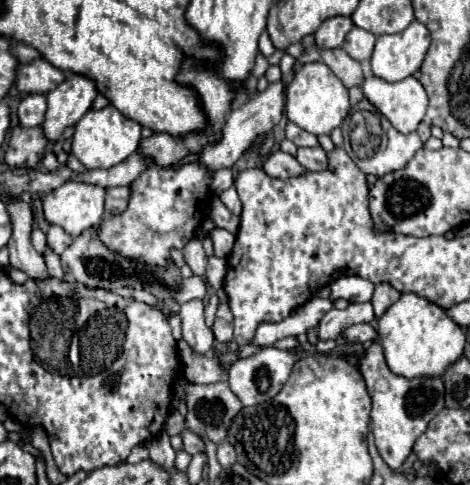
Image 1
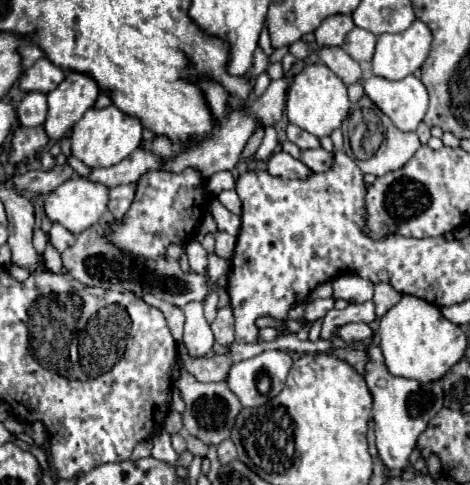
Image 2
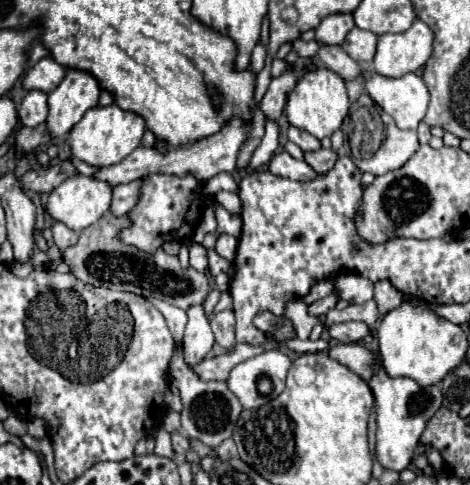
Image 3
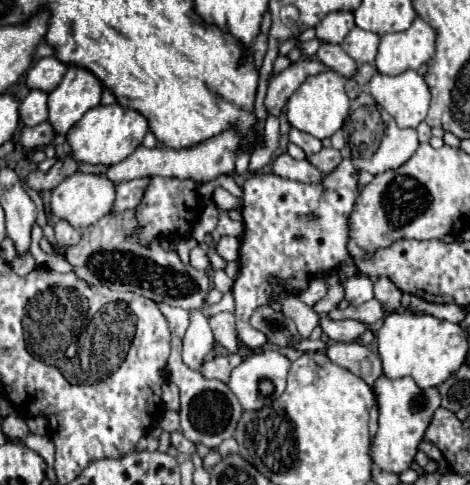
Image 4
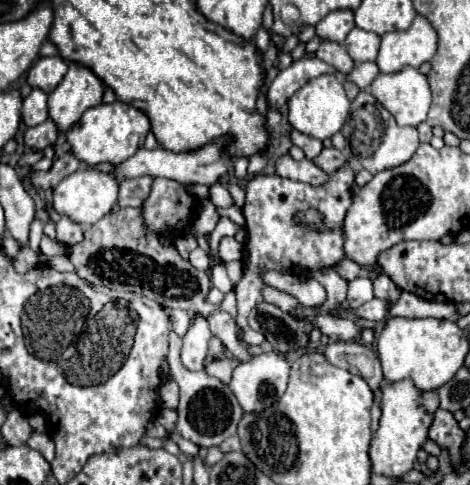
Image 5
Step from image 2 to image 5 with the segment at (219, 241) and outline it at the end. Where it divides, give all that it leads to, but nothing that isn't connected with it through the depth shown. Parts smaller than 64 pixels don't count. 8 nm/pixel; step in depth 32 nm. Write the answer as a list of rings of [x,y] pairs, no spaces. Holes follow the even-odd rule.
[[[222,238],[220,240],[220,248],[218,248],[218,256],[224,262],[242,260],[242,244],[236,238]]]

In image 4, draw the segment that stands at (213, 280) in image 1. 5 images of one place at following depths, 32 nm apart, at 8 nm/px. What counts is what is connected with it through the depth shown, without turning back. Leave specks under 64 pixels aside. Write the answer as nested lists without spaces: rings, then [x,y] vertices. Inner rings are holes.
[[[204,241],[200,242],[199,245],[207,251],[213,271],[226,268],[227,262],[217,254],[215,249],[209,247]]]

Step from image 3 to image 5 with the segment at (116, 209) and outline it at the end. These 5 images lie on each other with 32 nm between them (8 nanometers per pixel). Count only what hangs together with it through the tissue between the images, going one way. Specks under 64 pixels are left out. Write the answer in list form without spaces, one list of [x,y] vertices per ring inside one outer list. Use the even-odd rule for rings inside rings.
[[[150,176],[122,180],[118,184],[118,208],[140,208],[152,186]]]

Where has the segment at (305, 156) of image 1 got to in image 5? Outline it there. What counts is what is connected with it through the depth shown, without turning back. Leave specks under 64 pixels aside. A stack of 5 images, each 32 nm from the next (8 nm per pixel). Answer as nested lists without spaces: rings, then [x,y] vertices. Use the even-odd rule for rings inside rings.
[[[324,148],[312,162],[318,168],[322,168],[326,174],[332,174],[346,162],[346,156],[340,150],[336,150],[336,148]]]

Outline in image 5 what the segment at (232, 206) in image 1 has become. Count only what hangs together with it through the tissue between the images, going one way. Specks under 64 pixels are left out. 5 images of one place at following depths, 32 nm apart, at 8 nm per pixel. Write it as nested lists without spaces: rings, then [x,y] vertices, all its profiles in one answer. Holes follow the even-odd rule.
[[[214,184],[210,188],[210,200],[216,208],[228,208],[234,204],[234,198],[230,196],[230,192],[222,184]]]

